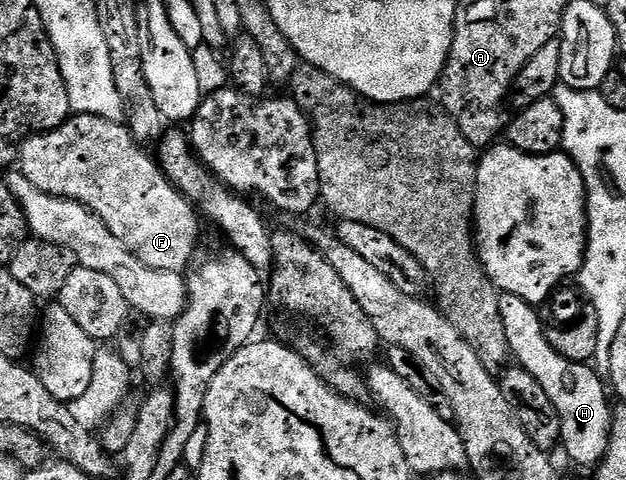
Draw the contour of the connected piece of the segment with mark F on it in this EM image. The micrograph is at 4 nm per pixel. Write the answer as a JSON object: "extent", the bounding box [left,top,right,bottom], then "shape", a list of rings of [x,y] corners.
{"extent":[16,113,203,273],"shape":[[[83,113],[71,116],[59,129],[27,137],[22,142],[16,165],[32,187],[88,207],[140,263],[156,271],[182,273],[195,260],[203,222],[197,208],[162,174],[161,164],[146,153],[149,152],[135,141],[125,124]]]}

